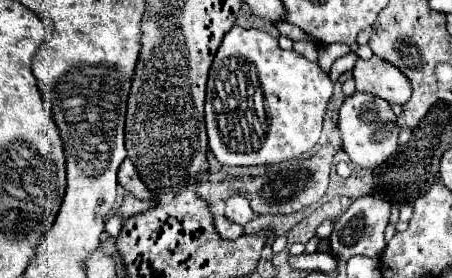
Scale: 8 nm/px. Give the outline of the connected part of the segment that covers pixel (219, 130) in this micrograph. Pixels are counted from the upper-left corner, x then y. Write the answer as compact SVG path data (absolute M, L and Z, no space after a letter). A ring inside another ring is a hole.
M233 26L217 54L215 54L215 60L213 60L213 66L211 66L211 72L209 72L209 80L207 80L207 100L205 100L205 124L207 124L207 136L209 136L209 148L211 152L215 154L215 158L225 164L225 166L263 166L263 164L279 164L279 162L285 162L285 160L291 160L291 158L297 158L301 154L305 154L307 150L311 150L317 140L319 140L319 134L321 134L321 124L323 124L323 118L325 118L325 110L327 110L327 104L329 104L329 98L333 94L333 82L329 80L327 74L323 74L323 70L315 64L315 62L309 62L307 58L303 58L301 54L297 54L295 50L281 50L277 40L269 34L269 32L263 32L263 30L245 30L241 26Z

